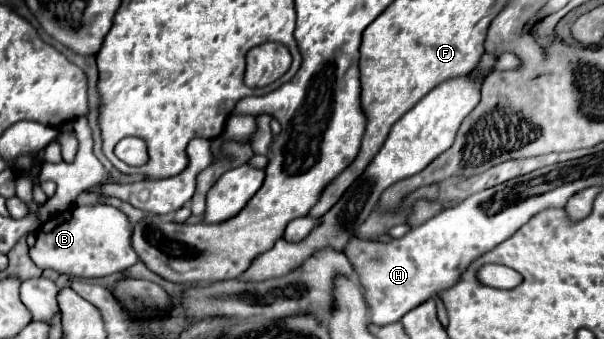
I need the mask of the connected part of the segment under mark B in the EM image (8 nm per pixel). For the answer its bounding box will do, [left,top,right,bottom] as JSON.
[28,203,138,277]

